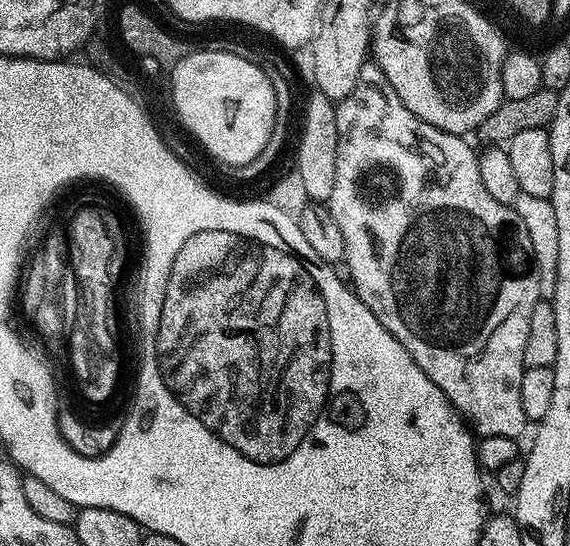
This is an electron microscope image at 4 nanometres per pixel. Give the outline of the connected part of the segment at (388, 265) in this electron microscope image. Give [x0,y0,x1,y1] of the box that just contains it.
[328,62,542,437]

